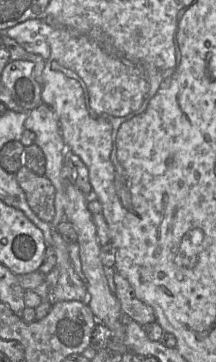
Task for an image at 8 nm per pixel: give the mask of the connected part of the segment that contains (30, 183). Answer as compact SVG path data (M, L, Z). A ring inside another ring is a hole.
M25 165L16 173L32 211L43 221L51 222L55 215L55 188L45 175L37 175Z

